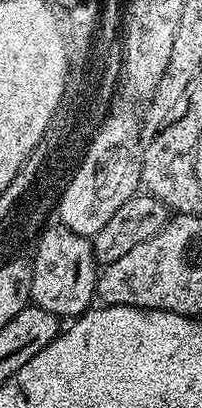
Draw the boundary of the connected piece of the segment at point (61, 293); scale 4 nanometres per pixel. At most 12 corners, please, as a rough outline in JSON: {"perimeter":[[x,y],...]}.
{"perimeter":[[44,227],[34,307],[78,318],[97,296],[92,241]]}

